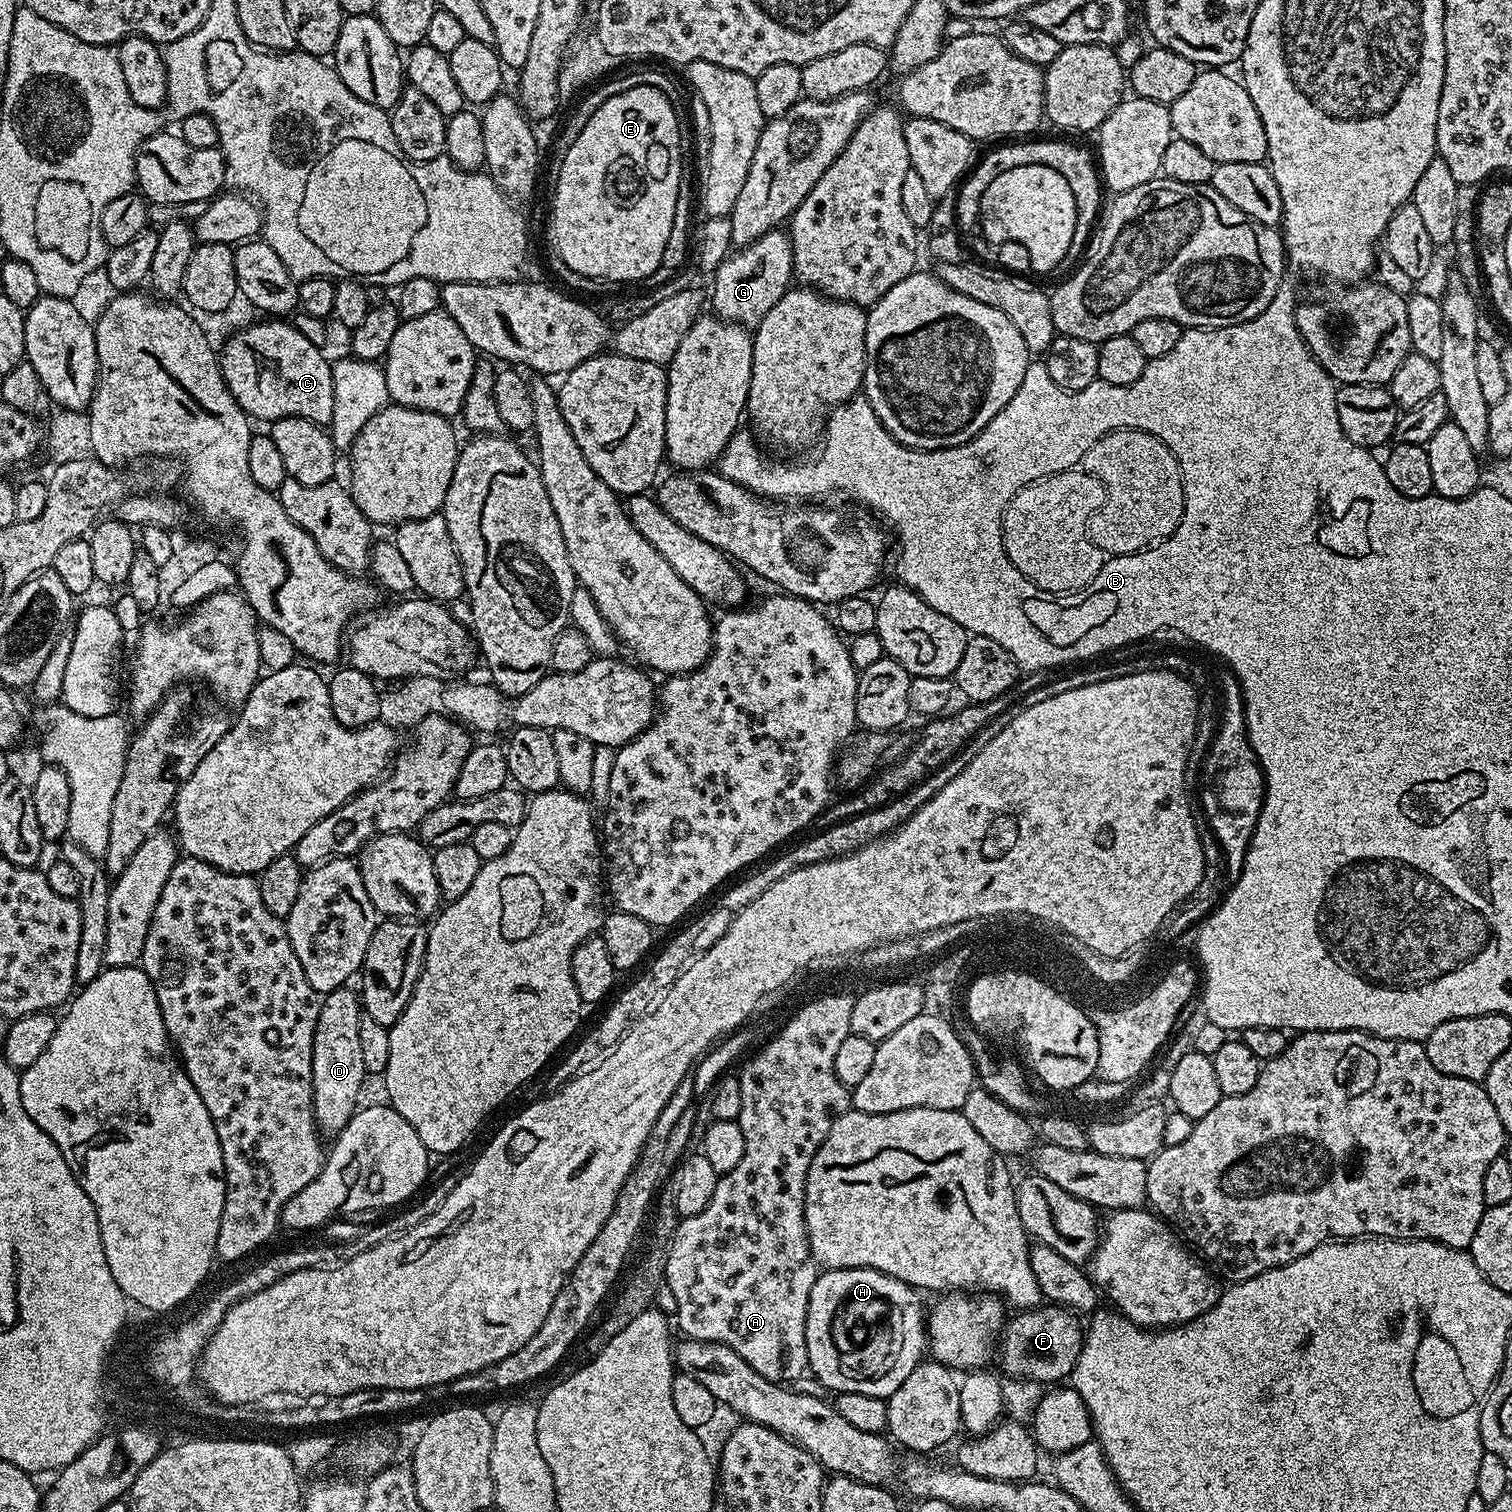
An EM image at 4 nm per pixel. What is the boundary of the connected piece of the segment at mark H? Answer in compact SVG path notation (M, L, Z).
M830 1268L821 1271L814 1282L814 1290L810 1290L810 1302L806 1314L806 1350L808 1351L808 1366L811 1375L816 1375L828 1388L833 1388L833 1393L857 1392L871 1396L890 1397L915 1368L922 1363L926 1356L926 1308L920 1305L921 1293L911 1284L902 1282L893 1276L882 1274L873 1268Z

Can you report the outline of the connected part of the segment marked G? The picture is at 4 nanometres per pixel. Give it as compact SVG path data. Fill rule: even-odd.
M772 229L747 247L729 253L716 268L712 274L711 309L729 323L755 328L791 287L794 271L791 237L781 229Z

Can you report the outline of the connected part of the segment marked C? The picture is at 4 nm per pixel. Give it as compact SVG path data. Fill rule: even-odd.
M264 318L261 320L233 332L224 347L219 349L220 372L224 375L230 394L253 421L271 422L287 416L301 416L321 426L331 425L334 414L332 364L323 356L322 348L310 342L305 334L300 333L291 323L283 319Z

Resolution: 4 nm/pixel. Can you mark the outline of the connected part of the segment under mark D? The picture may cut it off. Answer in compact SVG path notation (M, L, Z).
M351 987L335 988L320 1001L320 1013L314 1030L312 1047L312 1105L316 1126L321 1133L339 1134L358 1111L360 1091L366 1073L362 1066L362 1049L358 1039L358 1022L362 1001Z

